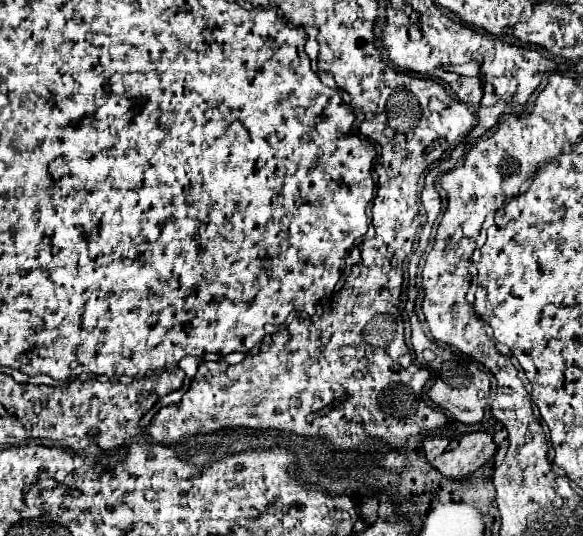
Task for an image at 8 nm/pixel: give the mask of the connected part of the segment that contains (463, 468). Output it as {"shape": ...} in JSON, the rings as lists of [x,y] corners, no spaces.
{"shape":[[[472,431],[458,439],[452,447],[448,437],[426,437],[424,451],[430,465],[446,477],[464,477],[482,467],[496,453],[492,435],[486,431]]]}

